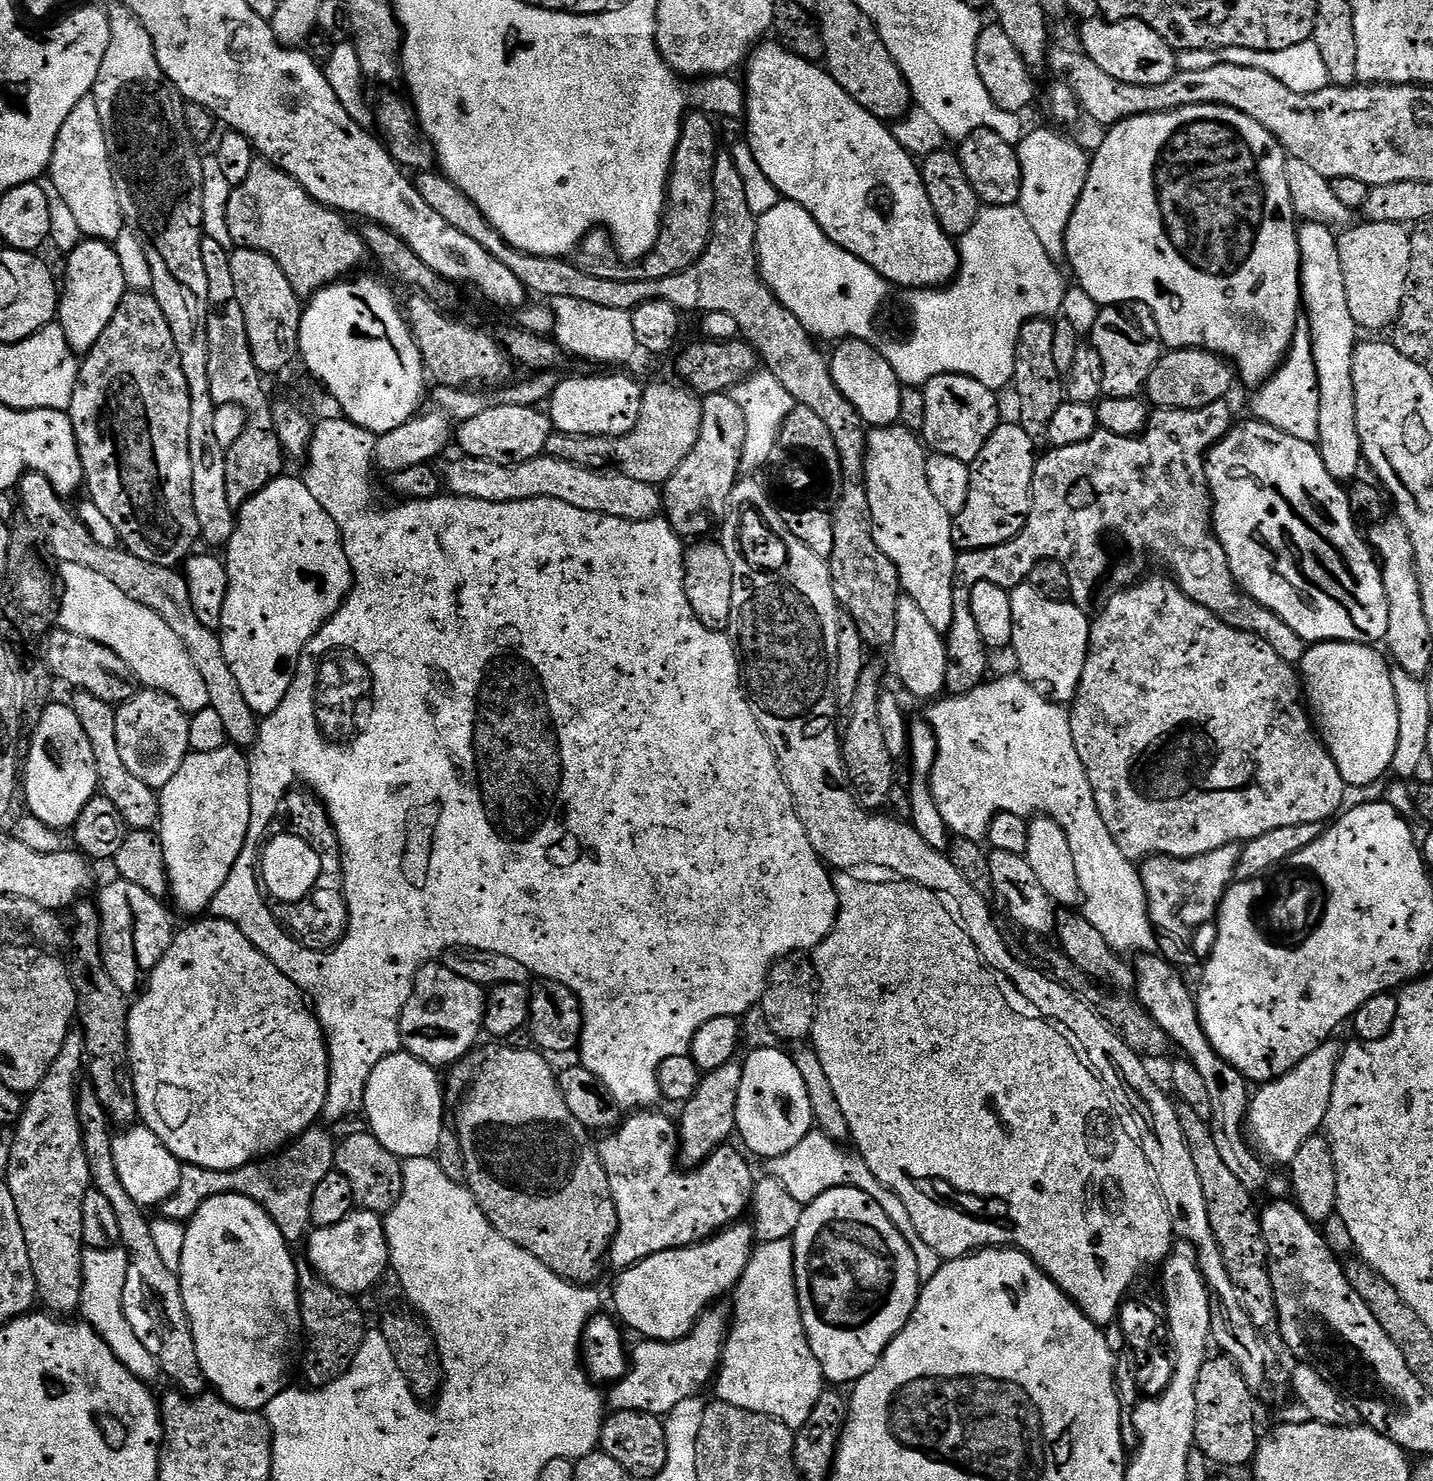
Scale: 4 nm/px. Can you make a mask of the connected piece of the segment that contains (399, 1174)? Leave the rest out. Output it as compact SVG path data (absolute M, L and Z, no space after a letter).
M361 1130L342 1139L336 1146L335 1171L341 1172L350 1182L352 1198L357 1209L387 1214L398 1202L404 1185L404 1166L399 1156L390 1154L371 1132Z

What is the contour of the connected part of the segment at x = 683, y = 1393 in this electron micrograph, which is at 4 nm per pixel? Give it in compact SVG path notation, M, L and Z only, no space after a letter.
M717 1302L707 1308L690 1334L680 1340L641 1339L640 1345L631 1349L628 1375L609 1389L607 1407L612 1412L638 1410L664 1418L676 1409L678 1402L700 1396L703 1388L713 1383L723 1358L724 1344L728 1341L733 1305L724 1303L728 1302Z

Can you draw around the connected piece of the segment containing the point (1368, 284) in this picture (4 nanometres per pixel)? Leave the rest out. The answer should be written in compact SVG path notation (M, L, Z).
M1360 222L1360 225L1358 224L1345 227L1339 233L1338 262L1342 262L1342 279L1346 282L1346 302L1350 302L1350 318L1354 318L1357 329L1364 331L1365 328L1368 334L1380 334L1383 328L1391 329L1400 316L1406 274L1410 270L1412 238L1409 229L1402 224L1390 222Z

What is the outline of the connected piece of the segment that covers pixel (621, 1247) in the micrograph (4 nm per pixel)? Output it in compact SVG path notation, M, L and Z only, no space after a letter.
M638 1110L631 1113L629 1119L627 1117L598 1144L600 1160L607 1172L611 1196L618 1210L619 1226L610 1249L610 1264L611 1267L613 1264L616 1270L632 1268L638 1262L662 1250L700 1244L717 1232L724 1231L729 1224L737 1223L743 1217L740 1215L744 1211L747 1213L753 1203L754 1175L752 1176L752 1168L748 1165L749 1157L739 1147L738 1149L732 1148L733 1146L722 1147L700 1167L677 1172L679 1129L673 1119L671 1121L668 1117L655 1112Z

